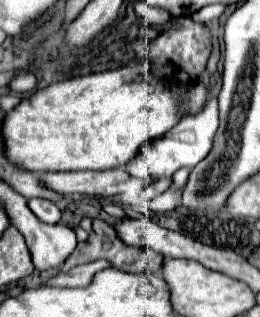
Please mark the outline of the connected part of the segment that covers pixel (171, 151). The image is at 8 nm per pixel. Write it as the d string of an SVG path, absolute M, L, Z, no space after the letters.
M209 100L207 106L199 114L195 114L195 116L185 114L181 124L171 128L171 132L167 132L165 136L161 136L157 140L151 140L151 142L143 144L143 148L139 150L139 156L135 156L135 160L131 160L131 164L127 164L127 172L131 176L137 176L137 178L147 178L147 176L155 176L155 178L165 176L165 178L169 178L179 168L193 168L211 150L217 126L219 126L217 100Z

